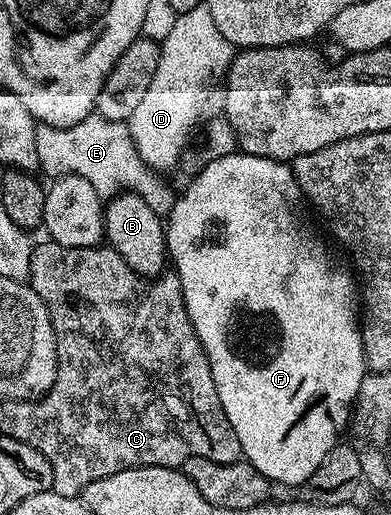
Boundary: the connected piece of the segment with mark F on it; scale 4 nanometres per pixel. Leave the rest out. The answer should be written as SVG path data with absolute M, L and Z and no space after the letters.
M234 151L225 154L224 157L208 160L192 177L195 178L188 183L187 190L174 198L174 205L165 217L169 261L174 272L178 273L181 279L183 298L185 307L189 311L189 319L197 331L197 339L201 339L201 343L205 347L205 355L209 359L209 367L213 371L213 383L217 387L221 407L225 411L233 431L237 431L237 439L241 443L243 457L276 486L302 487L309 479L309 475L313 475L313 471L317 471L317 467L321 467L321 459L325 459L325 455L329 455L329 451L334 445L340 444L339 432L342 429L344 432L348 428L355 396L365 376L363 334L361 321L357 316L356 278L350 268L348 268L349 270L342 269L331 258L330 251L319 242L318 235L295 214L294 205L301 201L301 194L290 164L249 155L242 151Z

